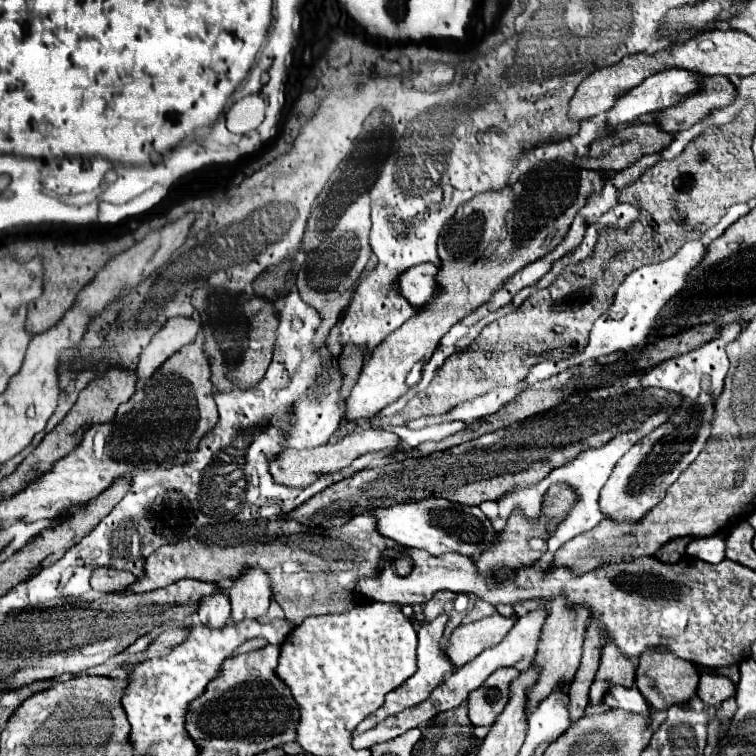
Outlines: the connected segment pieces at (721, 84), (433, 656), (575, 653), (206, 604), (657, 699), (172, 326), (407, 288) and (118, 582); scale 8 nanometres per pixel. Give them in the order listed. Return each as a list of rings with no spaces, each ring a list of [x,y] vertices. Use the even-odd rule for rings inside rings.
[[[703,76],[704,90],[696,96],[686,98],[682,104],[666,108],[664,112],[658,112],[656,122],[670,134],[688,130],[702,118],[706,118],[712,110],[724,108],[732,104],[738,96],[736,86],[725,76]]]
[[[442,614],[438,616],[436,620],[428,622],[428,624],[422,624],[420,630],[418,630],[418,670],[414,676],[410,676],[410,680],[406,680],[402,686],[398,686],[394,692],[390,692],[390,696],[386,696],[386,702],[384,706],[378,710],[378,722],[388,718],[388,716],[394,716],[410,706],[416,706],[420,702],[424,702],[428,698],[428,694],[444,680],[444,676],[452,674],[452,664],[442,656],[442,646],[440,646],[440,638],[442,638],[442,630],[444,630],[444,624],[446,624],[448,616]]]
[[[556,598],[552,600],[552,610],[544,622],[542,636],[538,642],[538,652],[534,658],[534,664],[538,664],[538,684],[530,688],[528,702],[526,702],[526,712],[530,714],[532,708],[536,708],[542,700],[546,700],[558,686],[570,686],[570,680],[574,680],[574,672],[578,670],[580,656],[582,656],[582,640],[588,628],[588,618],[590,612],[584,606],[570,608],[566,606],[566,600]]]
[[[212,594],[202,598],[198,608],[200,622],[208,628],[224,628],[226,622],[230,622],[230,598],[228,594]]]
[[[648,650],[640,656],[640,666],[636,670],[636,686],[654,710],[668,710],[674,704],[688,704],[698,692],[698,680],[700,672],[696,666],[678,656],[670,656],[668,650]]]
[[[170,318],[164,328],[152,338],[152,342],[144,348],[140,354],[136,376],[138,376],[138,388],[142,388],[142,382],[152,378],[152,374],[180,348],[192,344],[200,332],[200,322],[194,318]]]
[[[434,264],[412,266],[398,280],[402,296],[406,296],[410,300],[410,304],[414,304],[414,306],[428,304],[432,298],[436,298],[440,294],[440,286],[436,282],[438,272],[440,272],[440,266],[434,266]]]
[[[98,568],[94,570],[92,578],[90,578],[90,586],[96,592],[124,592],[130,588],[130,584],[134,584],[136,576],[132,572],[120,572],[120,570],[112,570],[112,568]]]

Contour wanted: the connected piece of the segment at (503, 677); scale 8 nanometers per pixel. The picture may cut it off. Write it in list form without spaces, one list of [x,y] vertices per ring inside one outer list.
[[[502,668],[486,678],[482,688],[468,696],[468,716],[474,726],[494,724],[494,718],[502,714],[502,708],[506,708],[506,700],[510,700],[510,684],[514,678],[518,678],[518,672],[518,668]]]

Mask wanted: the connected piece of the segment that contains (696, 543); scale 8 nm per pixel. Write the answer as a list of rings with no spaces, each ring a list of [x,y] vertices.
[[[714,534],[708,538],[696,538],[686,546],[686,554],[700,558],[704,562],[718,564],[724,560],[724,534]]]

